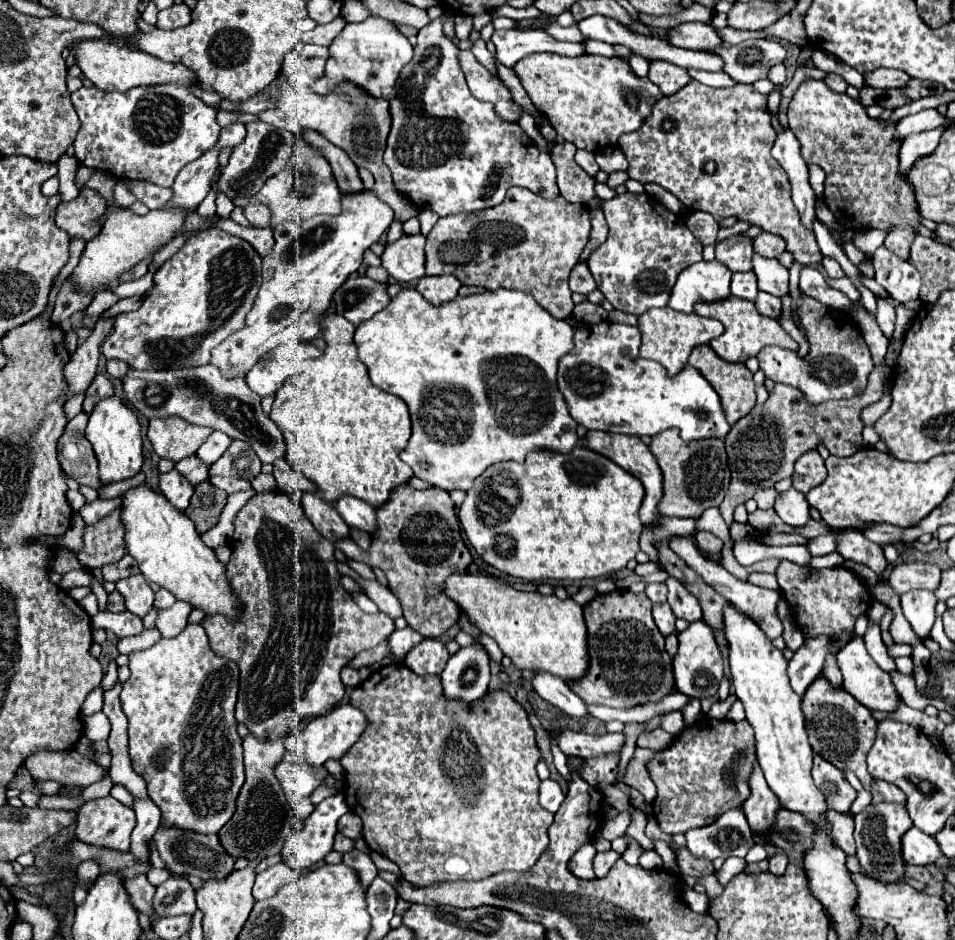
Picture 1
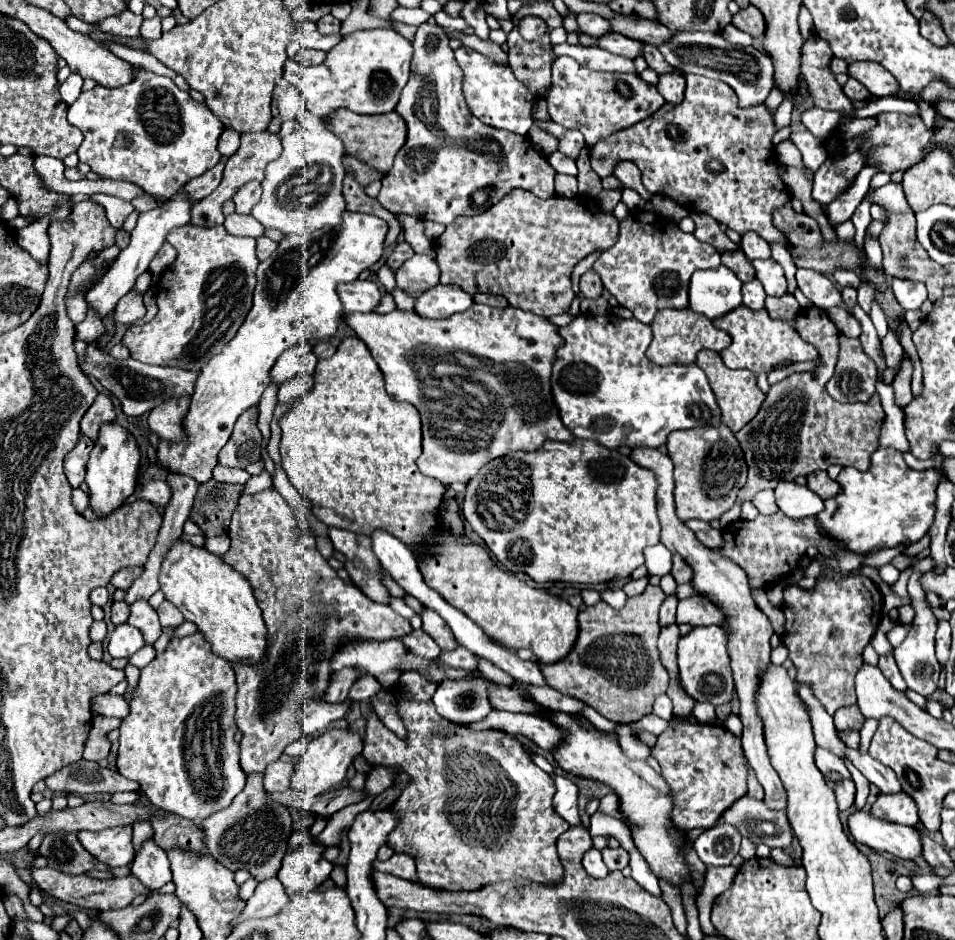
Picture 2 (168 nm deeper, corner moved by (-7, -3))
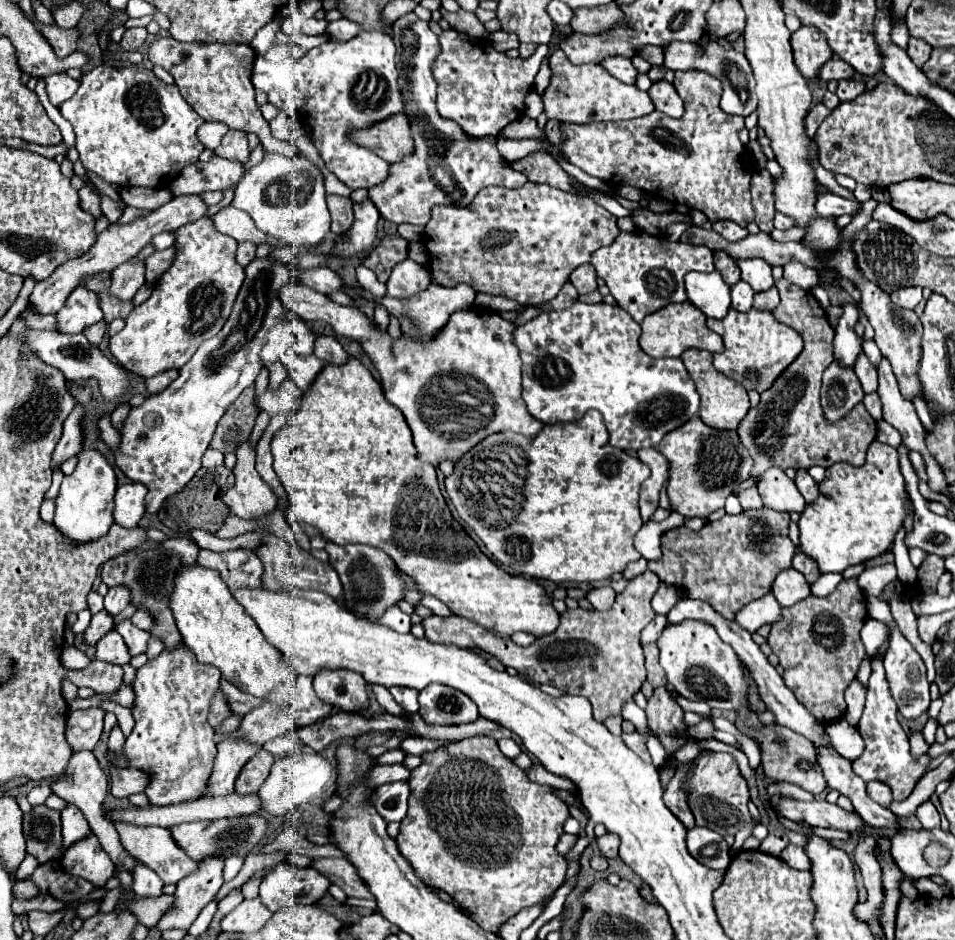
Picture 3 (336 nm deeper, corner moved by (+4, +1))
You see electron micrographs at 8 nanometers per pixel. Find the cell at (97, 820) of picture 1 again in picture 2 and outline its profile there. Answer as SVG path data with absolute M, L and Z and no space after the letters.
M116 826L98 832L78 832L78 840L86 852L106 866L128 866L134 860L132 826Z

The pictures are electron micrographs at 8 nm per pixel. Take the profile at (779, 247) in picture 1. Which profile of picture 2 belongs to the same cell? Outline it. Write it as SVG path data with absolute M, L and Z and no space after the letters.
M746 232L740 240L740 250L746 254L746 258L756 260L756 258L770 258L770 246L768 242L764 242L764 238L760 238L756 232Z

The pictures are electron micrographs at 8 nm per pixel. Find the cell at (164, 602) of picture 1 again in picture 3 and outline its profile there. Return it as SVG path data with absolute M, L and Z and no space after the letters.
M139 610L137 614L131 616L131 622L137 624L141 630L151 630L153 628L153 614L149 610Z

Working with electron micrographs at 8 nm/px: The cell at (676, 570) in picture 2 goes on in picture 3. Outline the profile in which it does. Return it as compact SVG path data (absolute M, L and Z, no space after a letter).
M759 508L759 510L743 510L737 516L725 514L717 522L705 522L705 526L699 532L691 532L685 526L667 530L661 536L661 550L663 556L659 562L649 562L649 570L653 570L659 580L681 586L687 590L689 598L699 598L709 602L723 618L733 620L735 612L741 610L751 600L757 600L771 592L771 584L775 576L789 568L789 514L787 512L775 512L771 508Z

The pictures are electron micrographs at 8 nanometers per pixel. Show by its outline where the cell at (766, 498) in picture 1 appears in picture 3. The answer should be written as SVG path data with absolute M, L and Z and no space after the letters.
M757 486L747 488L747 490L741 490L741 492L737 494L737 498L739 498L743 510L749 510L749 508L761 508L761 506L763 506L761 496L759 496L759 492L757 492Z

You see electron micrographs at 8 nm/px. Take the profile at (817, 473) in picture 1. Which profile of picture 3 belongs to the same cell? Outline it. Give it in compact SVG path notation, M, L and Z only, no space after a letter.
M797 470L795 484L807 502L813 502L819 496L819 484L809 476L807 470Z

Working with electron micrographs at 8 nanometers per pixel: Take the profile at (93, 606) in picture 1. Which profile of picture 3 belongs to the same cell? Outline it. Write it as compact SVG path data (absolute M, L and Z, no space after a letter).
M88 609L81 611L78 613L78 618L76 623L71 627L71 630L73 630L74 634L77 635L81 632L84 632L84 630L89 625L89 622L91 620L92 614Z

